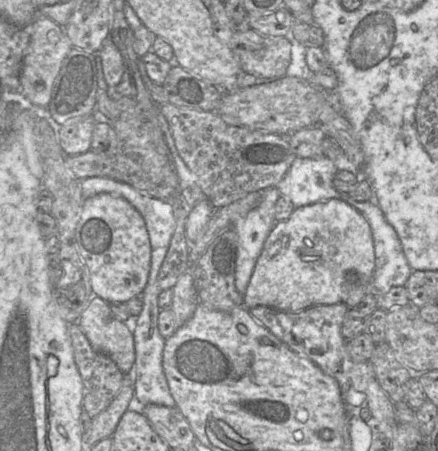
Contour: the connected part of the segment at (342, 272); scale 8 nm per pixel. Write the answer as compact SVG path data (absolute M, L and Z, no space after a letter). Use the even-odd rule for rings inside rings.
M340 199L322 200L317 203L295 208L287 220L275 222L269 236L267 237L261 255L255 265L253 274L248 284L247 290L243 295L244 306L250 310L256 306L266 306L284 312L300 312L312 306L334 305L345 303L348 308L356 308L359 302L367 293L374 292L371 289L371 281L375 270L374 243L370 225L367 219L353 206ZM353 274L357 281L352 283L348 276Z

